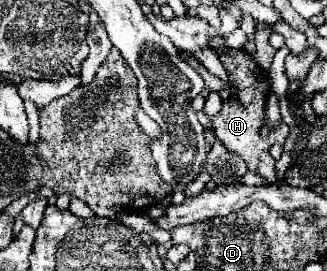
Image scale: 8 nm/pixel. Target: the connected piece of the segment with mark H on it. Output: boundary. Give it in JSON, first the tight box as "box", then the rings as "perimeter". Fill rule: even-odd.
{"box":[184,48,290,182],"perimeter":[[[232,48],[232,54],[228,54],[228,58],[220,58],[220,62],[224,64],[226,72],[228,72],[228,84],[216,76],[212,76],[210,72],[204,70],[204,66],[200,66],[192,54],[184,54],[184,59],[202,78],[204,78],[205,87],[211,91],[228,90],[228,86],[234,86],[236,92],[238,92],[238,98],[230,98],[224,106],[222,106],[222,112],[212,118],[212,128],[216,132],[216,138],[234,154],[242,156],[244,162],[248,164],[248,170],[262,176],[266,182],[278,182],[278,176],[276,176],[276,160],[270,156],[270,146],[274,142],[284,142],[286,134],[290,132],[290,128],[282,122],[280,126],[276,126],[270,136],[266,138],[260,138],[260,128],[262,128],[262,118],[264,118],[264,104],[266,104],[266,96],[268,96],[268,90],[270,90],[270,78],[268,74],[254,62],[254,58],[242,50],[234,50]]]}

